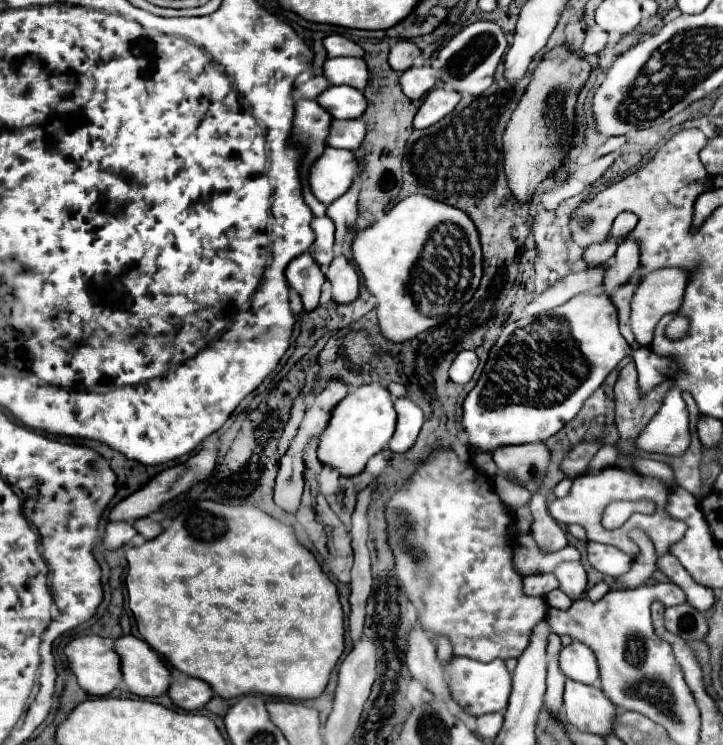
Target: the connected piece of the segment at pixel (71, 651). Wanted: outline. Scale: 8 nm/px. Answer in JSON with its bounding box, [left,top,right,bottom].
[63,635,121,695]

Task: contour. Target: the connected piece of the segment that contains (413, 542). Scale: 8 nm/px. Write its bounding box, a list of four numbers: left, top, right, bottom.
[385,449,545,661]

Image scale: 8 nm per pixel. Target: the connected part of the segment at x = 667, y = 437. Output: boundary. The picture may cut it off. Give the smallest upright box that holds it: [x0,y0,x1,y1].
[637,395,689,455]

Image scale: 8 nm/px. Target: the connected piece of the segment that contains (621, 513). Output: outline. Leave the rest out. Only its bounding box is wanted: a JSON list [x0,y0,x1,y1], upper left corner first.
[601,501,653,529]

